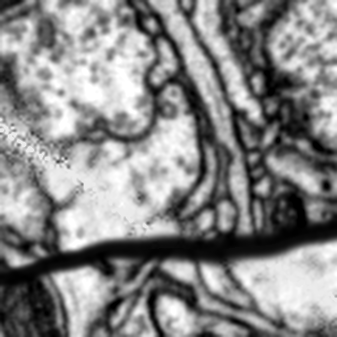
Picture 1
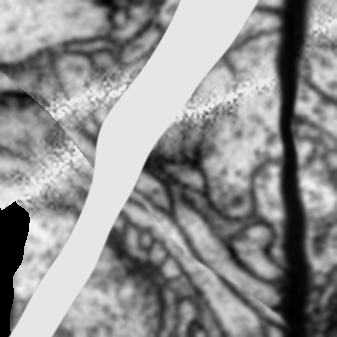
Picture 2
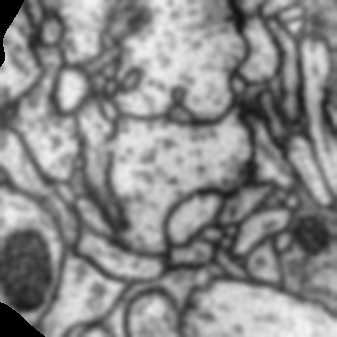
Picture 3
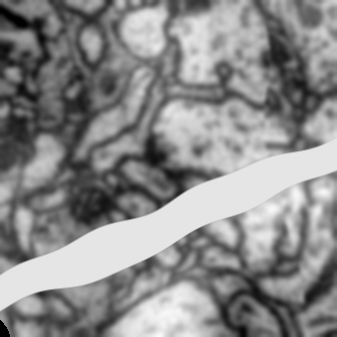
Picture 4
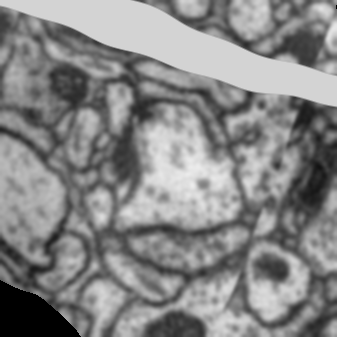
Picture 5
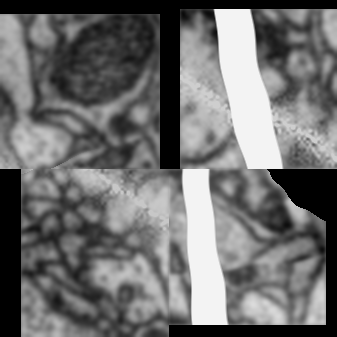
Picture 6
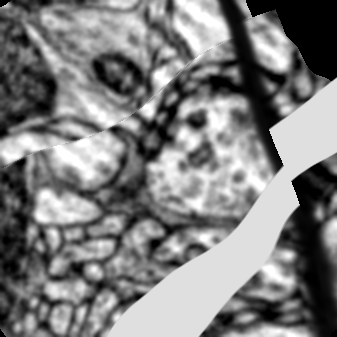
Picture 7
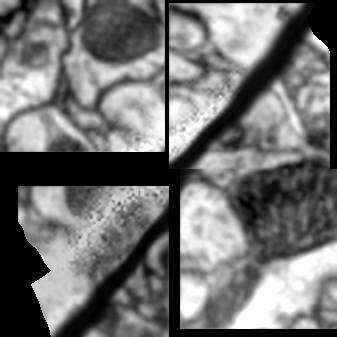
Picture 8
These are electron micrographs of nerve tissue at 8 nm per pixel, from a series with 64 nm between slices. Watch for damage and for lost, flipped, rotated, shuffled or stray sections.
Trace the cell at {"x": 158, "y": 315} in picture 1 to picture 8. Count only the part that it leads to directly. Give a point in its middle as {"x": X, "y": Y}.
{"x": 178, "y": 31}

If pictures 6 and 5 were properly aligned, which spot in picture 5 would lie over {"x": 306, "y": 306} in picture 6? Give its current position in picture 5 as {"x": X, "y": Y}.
{"x": 42, "y": 161}

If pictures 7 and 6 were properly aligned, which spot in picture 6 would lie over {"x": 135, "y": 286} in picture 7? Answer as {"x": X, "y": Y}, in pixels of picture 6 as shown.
{"x": 63, "y": 276}

